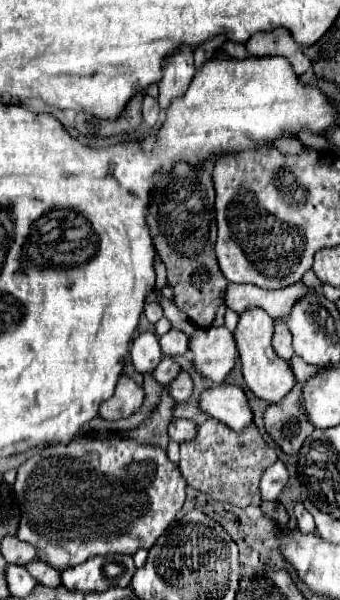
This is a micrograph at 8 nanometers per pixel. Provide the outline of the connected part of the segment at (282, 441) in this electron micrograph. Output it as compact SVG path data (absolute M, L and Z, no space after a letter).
M296 383L282 401L268 405L264 411L266 433L288 455L296 455L302 441L314 431L314 427L308 425L308 417L304 417L304 409L296 405L296 397L300 397L300 383Z

